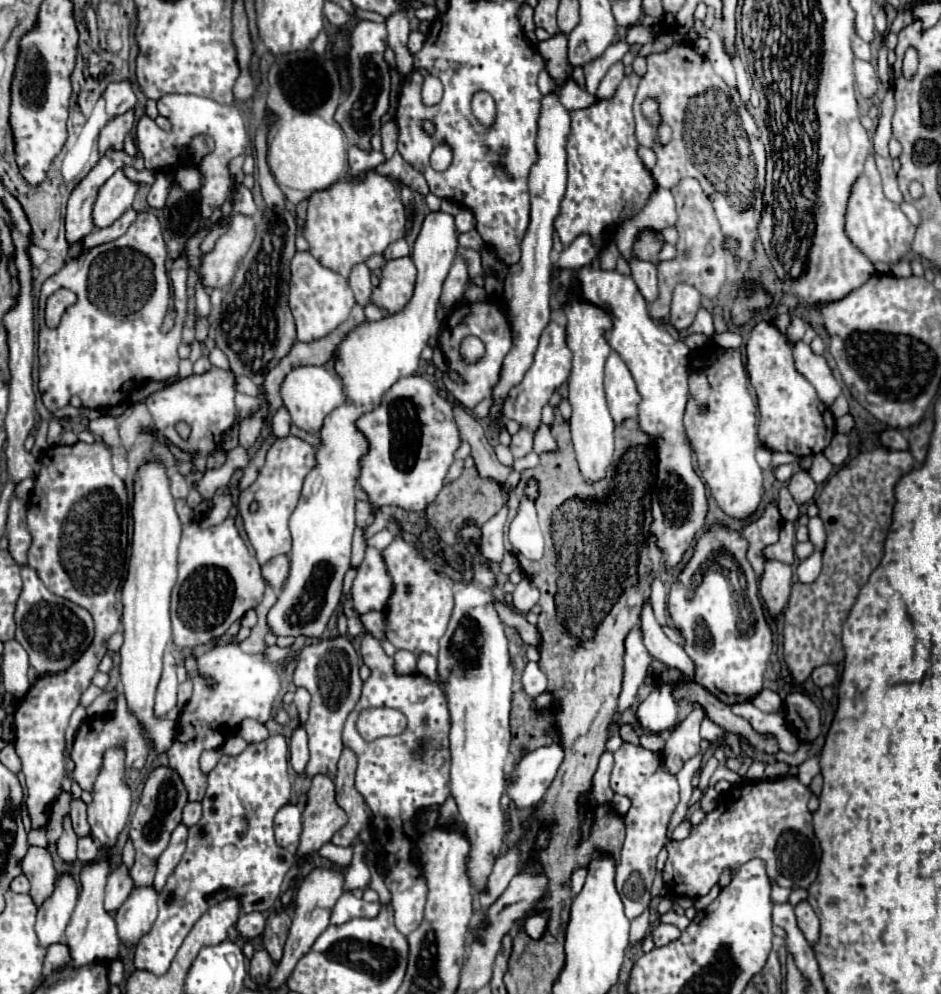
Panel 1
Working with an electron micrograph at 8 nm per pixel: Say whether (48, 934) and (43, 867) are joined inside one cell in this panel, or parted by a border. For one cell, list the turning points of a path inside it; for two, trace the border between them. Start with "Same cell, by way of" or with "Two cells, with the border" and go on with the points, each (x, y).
Two cells, with the border (37, 906), (42, 905), (54, 892), (54, 883), (57, 875)

